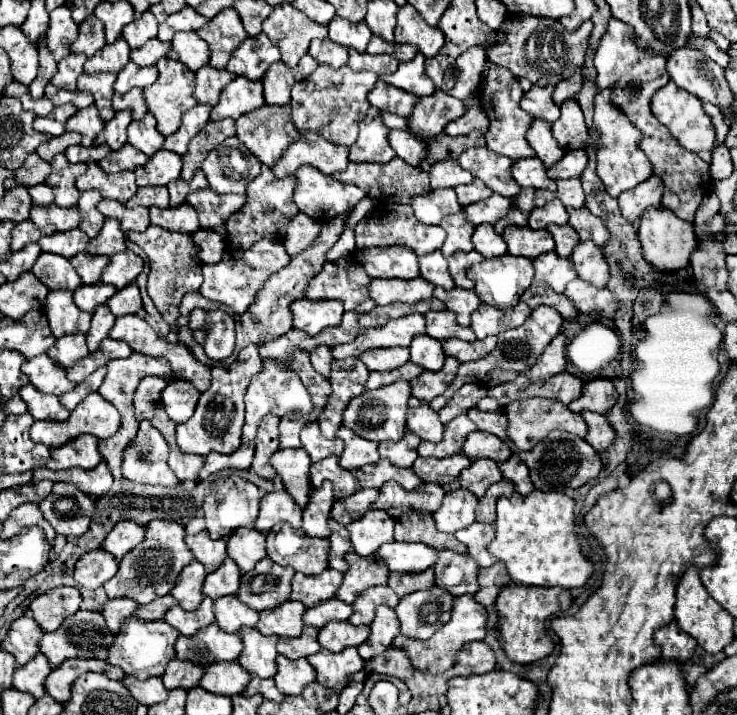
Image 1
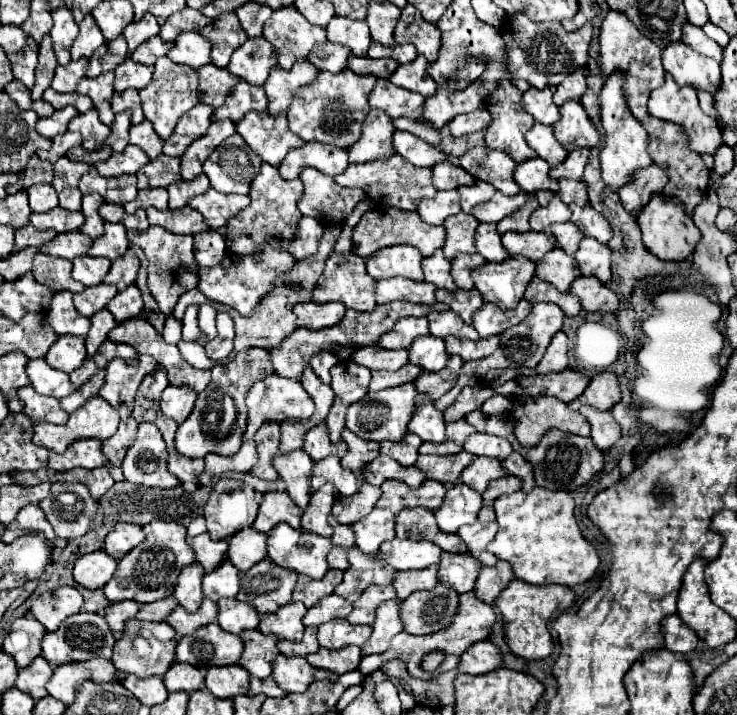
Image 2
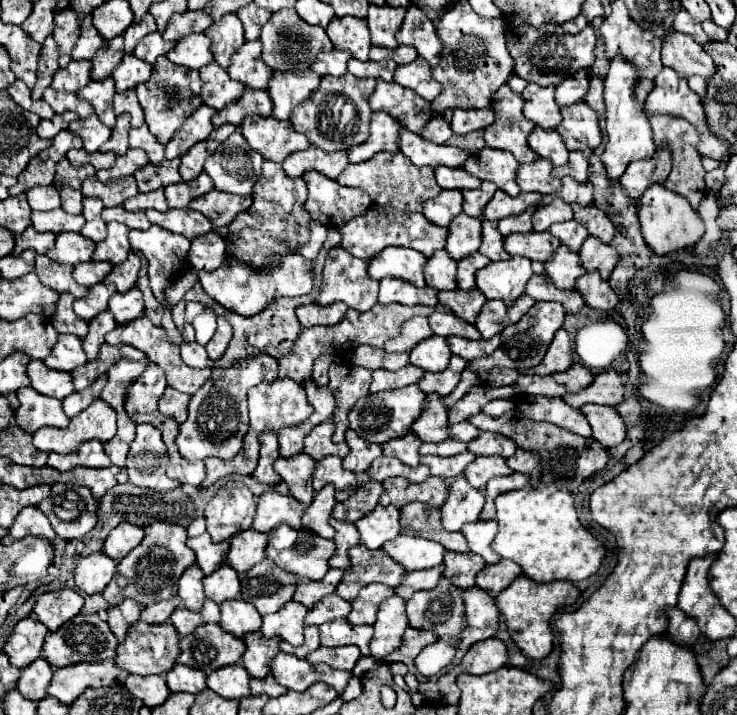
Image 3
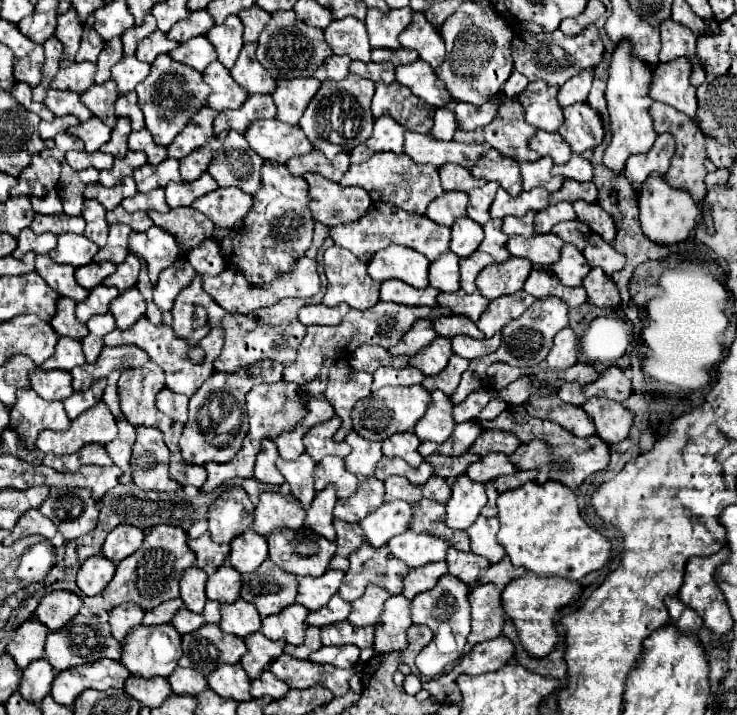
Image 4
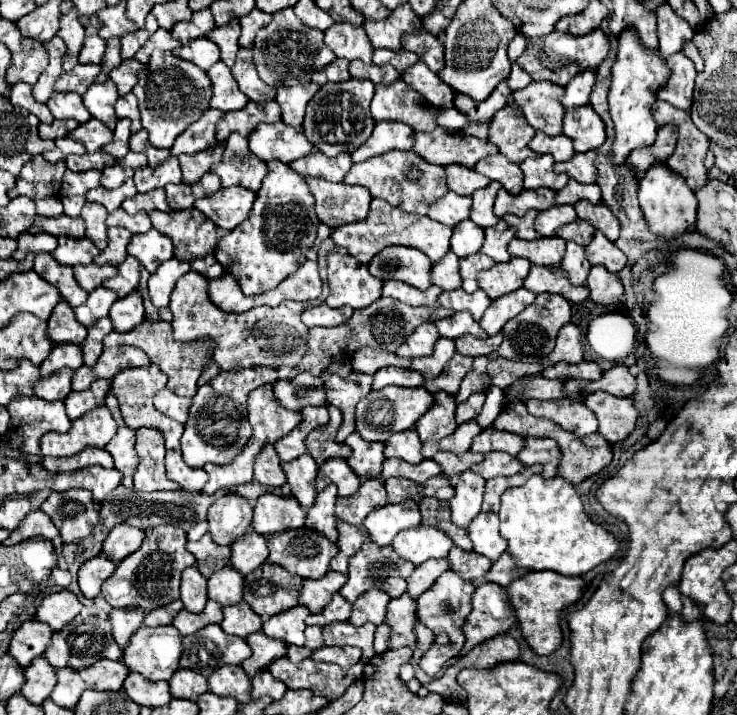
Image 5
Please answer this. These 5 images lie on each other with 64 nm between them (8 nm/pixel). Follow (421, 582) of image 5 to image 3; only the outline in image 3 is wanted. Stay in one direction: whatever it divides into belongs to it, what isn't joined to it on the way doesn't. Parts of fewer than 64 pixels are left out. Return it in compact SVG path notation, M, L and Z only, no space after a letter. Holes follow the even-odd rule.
M444 564L436 566L436 568L426 568L426 570L416 570L416 572L404 572L404 576L400 578L400 584L396 586L396 594L404 600L408 600L414 592L418 590L430 590L438 584L440 576L444 572Z

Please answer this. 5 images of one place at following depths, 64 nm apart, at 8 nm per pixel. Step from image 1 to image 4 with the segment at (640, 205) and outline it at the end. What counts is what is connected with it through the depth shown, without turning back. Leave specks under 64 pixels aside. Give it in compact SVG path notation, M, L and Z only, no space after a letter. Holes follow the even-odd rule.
M660 134L648 154L640 154L640 156L628 158L626 170L624 170L624 178L632 184L632 188L638 194L640 192L640 184L644 184L644 180L650 174L664 176L664 172L668 172L668 164L670 164L672 156L674 156L672 134Z

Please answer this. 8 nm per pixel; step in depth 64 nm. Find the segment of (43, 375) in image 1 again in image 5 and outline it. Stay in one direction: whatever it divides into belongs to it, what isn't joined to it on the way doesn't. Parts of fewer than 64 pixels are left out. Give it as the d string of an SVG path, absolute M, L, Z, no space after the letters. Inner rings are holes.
M64 368L52 376L46 376L46 378L40 378L36 384L34 384L34 394L40 396L42 400L48 400L48 402L54 402L54 400L64 400L72 388L70 388L70 380L72 380L72 374L74 370L70 368Z

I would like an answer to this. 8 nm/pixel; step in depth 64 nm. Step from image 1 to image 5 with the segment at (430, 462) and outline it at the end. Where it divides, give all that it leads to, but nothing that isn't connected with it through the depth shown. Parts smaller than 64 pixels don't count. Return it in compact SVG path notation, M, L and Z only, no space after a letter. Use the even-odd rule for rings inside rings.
M436 452L434 460L440 464L444 476L458 476L460 472L470 470L472 464L480 462L484 454L474 454L474 452L464 452L464 454L452 454L452 452Z

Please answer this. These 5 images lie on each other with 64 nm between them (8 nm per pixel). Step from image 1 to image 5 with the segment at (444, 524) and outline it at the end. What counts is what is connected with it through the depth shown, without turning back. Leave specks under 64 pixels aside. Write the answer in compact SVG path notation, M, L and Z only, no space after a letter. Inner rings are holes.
M470 470L462 472L456 486L456 494L450 500L452 522L460 528L468 528L468 524L480 514L482 496L484 496L484 480Z

